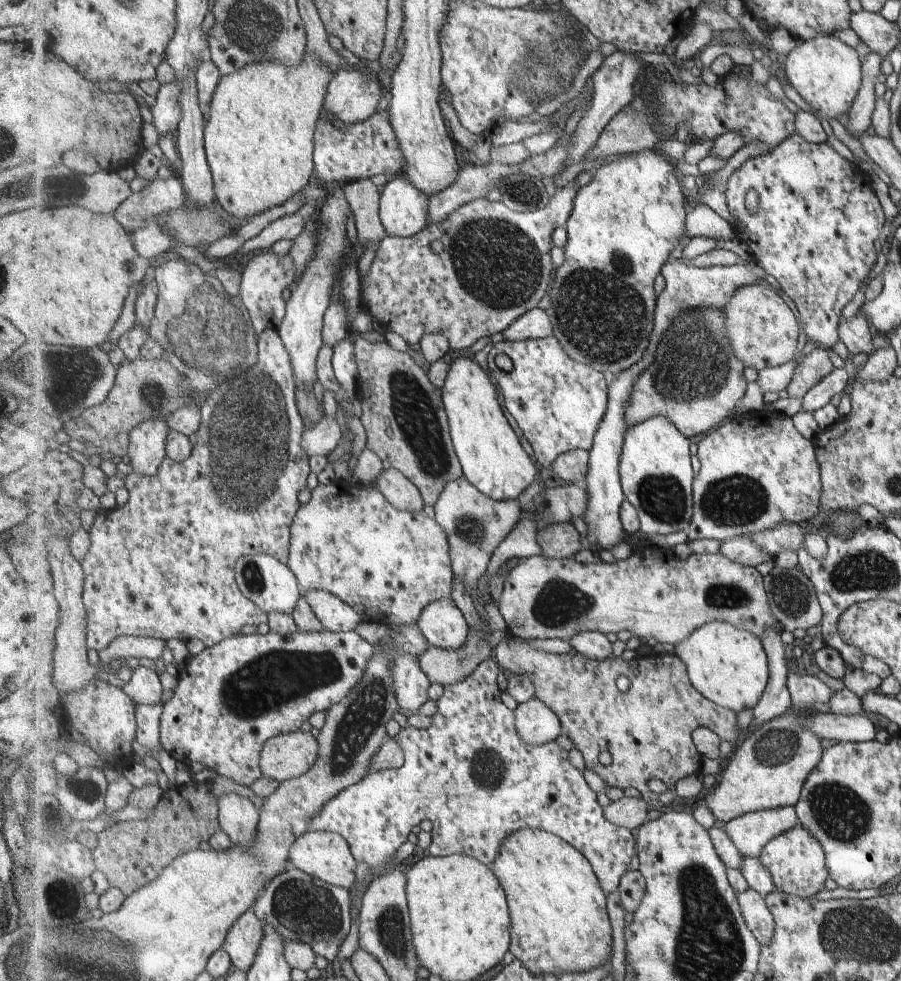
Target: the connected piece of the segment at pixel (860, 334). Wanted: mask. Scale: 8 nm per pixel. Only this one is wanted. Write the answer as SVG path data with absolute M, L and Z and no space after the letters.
M861 306L848 321L840 322L840 340L845 343L852 354L866 353L871 356L875 351L873 334L867 317L862 312Z

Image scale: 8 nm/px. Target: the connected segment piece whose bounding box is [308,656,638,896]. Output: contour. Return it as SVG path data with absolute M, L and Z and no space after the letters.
M494 656L485 659L471 676L468 676L463 682L458 682L452 685L447 685L444 688L443 696L439 697L436 703L436 712L430 718L430 723L425 729L418 729L413 725L402 727L399 734L393 738L396 740L404 750L404 765L398 769L383 769L382 771L369 773L363 780L357 782L356 785L348 786L342 793L333 797L331 801L323 805L321 813L317 813L308 820L308 828L311 831L333 831L341 833L351 846L353 856L356 861L366 862L369 868L376 868L376 871L382 873L386 871L384 864L390 863L394 859L394 854L407 842L407 836L411 834L411 830L415 826L419 826L423 820L428 820L432 824L431 836L433 842L429 846L429 855L434 857L448 857L449 855L469 855L476 858L479 862L491 866L500 851L501 843L516 830L524 828L534 828L550 833L556 834L564 838L569 844L579 849L588 859L592 862L593 868L596 870L597 878L600 879L601 886L603 887L606 896L613 894L620 890L622 878L629 872L631 860L638 854L636 847L637 837L633 836L633 832L625 827L620 827L618 824L612 823L601 808L599 800L595 797L595 790L587 784L583 771L577 770L571 760L569 760L569 751L563 750L555 741L545 744L532 744L526 743L518 733L516 727L516 712L507 708L501 700L501 690L499 690L499 676L501 676L503 668L496 661Z

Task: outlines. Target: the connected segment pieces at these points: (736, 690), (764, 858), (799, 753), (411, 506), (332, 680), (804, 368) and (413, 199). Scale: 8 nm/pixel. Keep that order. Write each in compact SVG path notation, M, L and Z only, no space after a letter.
M713 621L694 630L683 642L675 647L675 654L688 666L688 673L697 690L701 691L709 700L722 707L741 712L746 708L754 709L764 696L770 679L770 664L764 643L748 630L736 627L733 623Z
M801 823L772 838L765 845L760 859L772 874L776 888L796 897L815 896L825 888L825 882L830 877L824 846Z
M796 668L789 669L789 676L787 676L787 685L793 699L791 710L763 723L741 744L737 744L734 756L722 770L721 777L717 778L715 785L709 789L708 794L704 795L703 805L708 807L715 819L728 823L747 813L795 806L800 801L807 777L820 765L824 755L823 742L810 729L802 726L801 718L814 711L814 702L829 702L834 691L821 678L813 674L797 674L794 669Z
M384 469L376 486L400 511L421 512L425 506L421 491L397 469Z
M269 632L266 635L235 635L226 638L191 658L186 672L180 674L171 700L164 703L160 722L163 748L184 764L200 762L220 777L246 787L261 776L260 756L265 743L280 734L298 731L316 712L328 712L347 698L363 680L376 646L357 632L302 632L290 637Z
M815 348L796 366L793 380L787 388L789 396L801 398L814 389L825 377L834 374L833 356L827 349Z
M409 179L389 180L380 194L380 217L389 237L409 238L427 226L430 198Z

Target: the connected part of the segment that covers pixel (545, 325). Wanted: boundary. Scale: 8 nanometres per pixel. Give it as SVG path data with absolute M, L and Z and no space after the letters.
M538 307L524 314L503 333L509 341L530 341L555 337L551 317L547 310Z

